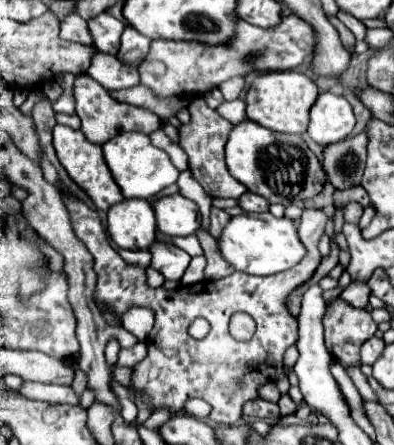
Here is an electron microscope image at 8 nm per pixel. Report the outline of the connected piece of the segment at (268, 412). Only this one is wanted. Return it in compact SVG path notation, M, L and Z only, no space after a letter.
M253 400L253 402L247 402L245 408L243 408L243 414L249 416L249 418L257 418L257 420L265 420L265 422L277 422L279 420L279 406L273 404L273 402L267 402L267 400Z

